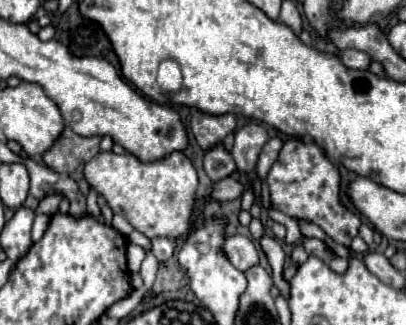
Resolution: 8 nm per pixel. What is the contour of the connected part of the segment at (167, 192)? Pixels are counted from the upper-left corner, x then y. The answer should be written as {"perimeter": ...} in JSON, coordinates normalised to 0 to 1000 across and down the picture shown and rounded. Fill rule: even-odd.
{"perimeter":[[[241,468],[222,498],[207,505],[207,548],[222,578],[266,622],[281,658],[305,665],[340,714],[365,732],[438,732],[468,702],[463,671],[478,640],[488,535],[453,468],[419,468],[414,480],[379,498],[350,498],[320,468]]]}

